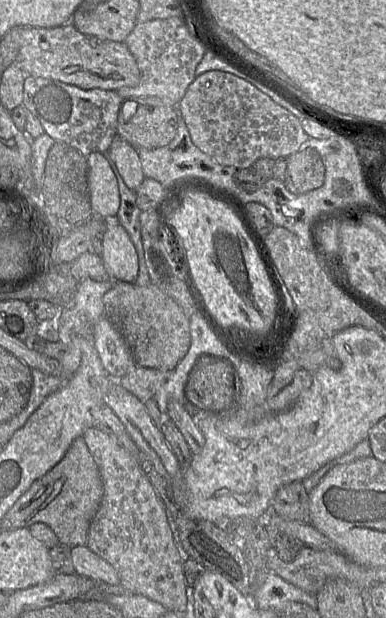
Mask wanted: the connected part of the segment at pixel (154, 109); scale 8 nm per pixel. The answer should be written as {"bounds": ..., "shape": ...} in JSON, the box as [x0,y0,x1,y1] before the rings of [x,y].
{"bounds":[117,96,178,149],"shape":[[[154,96],[123,99],[117,115],[117,136],[135,149],[155,149],[166,146],[178,129],[178,105]]]}

